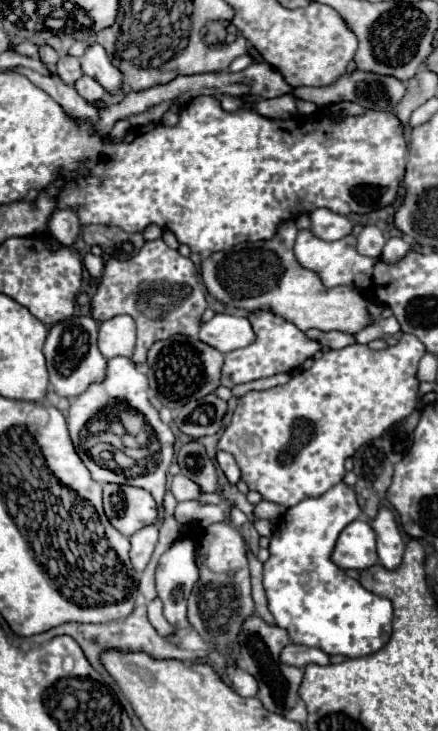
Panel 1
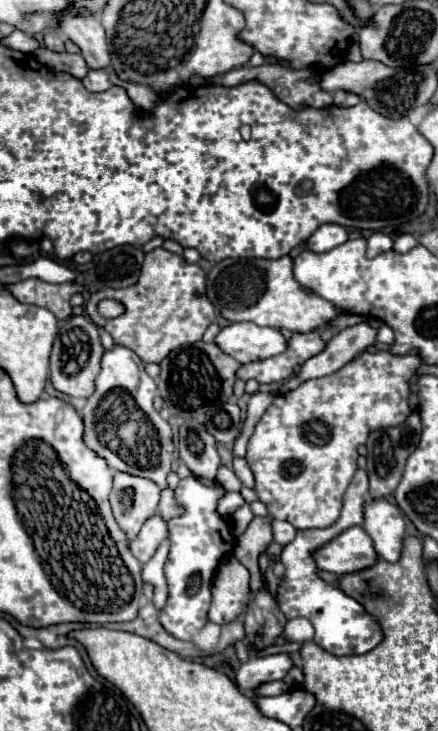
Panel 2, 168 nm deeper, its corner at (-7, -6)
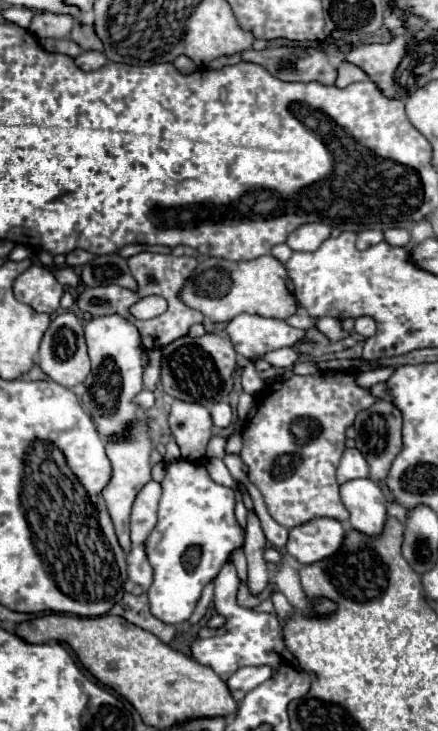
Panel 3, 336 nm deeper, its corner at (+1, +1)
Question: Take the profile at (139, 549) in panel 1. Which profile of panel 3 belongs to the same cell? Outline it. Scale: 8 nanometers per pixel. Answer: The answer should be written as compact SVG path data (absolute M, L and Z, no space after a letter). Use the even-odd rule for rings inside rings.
M150 481L136 497L132 507L132 519L130 519L130 539L132 545L142 545L148 539L148 533L156 527L156 509L160 499L160 485L156 481Z

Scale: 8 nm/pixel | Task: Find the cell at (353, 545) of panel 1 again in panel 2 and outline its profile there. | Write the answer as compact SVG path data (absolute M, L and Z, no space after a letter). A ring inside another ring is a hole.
M352 526L324 546L316 548L312 552L312 558L320 570L334 572L340 576L372 566L378 560L378 554L364 528Z

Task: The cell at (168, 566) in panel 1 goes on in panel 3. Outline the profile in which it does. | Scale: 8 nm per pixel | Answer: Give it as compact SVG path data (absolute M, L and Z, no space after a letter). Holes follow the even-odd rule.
M178 459L166 465L166 477L162 479L162 499L158 507L158 525L146 539L148 561L154 567L154 583L148 589L152 615L168 625L184 623L190 619L200 593L208 581L212 581L220 567L230 559L232 551L244 543L244 529L234 517L234 489L218 485L210 479L204 465Z

